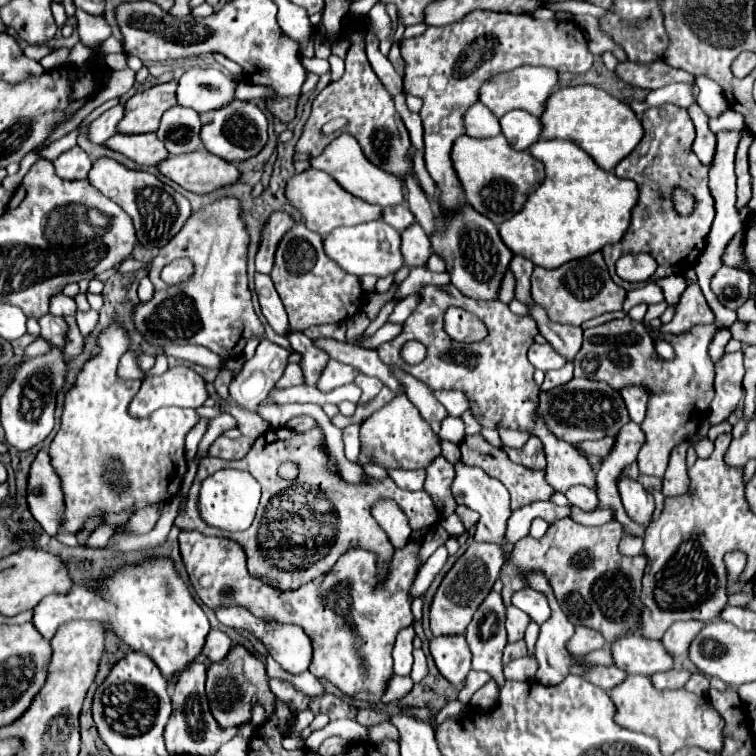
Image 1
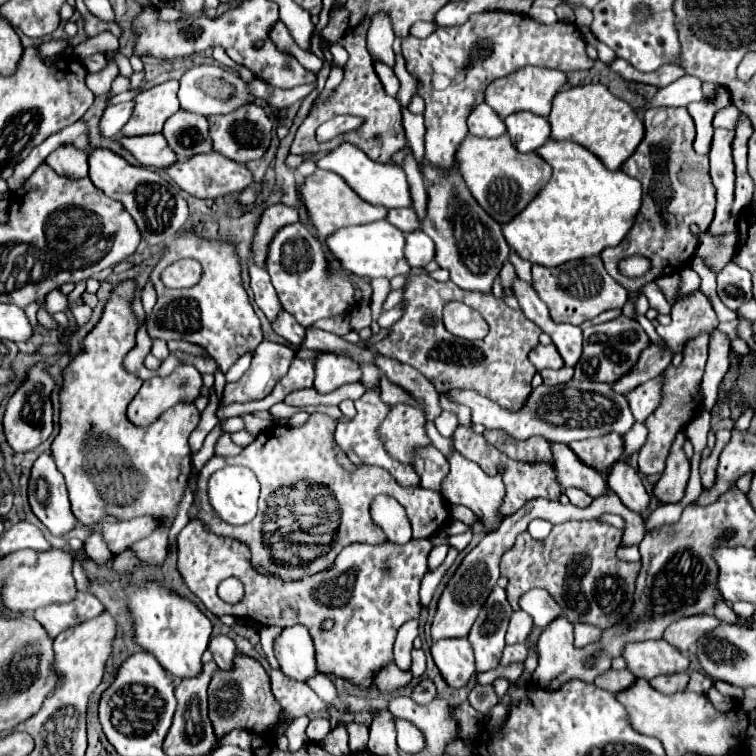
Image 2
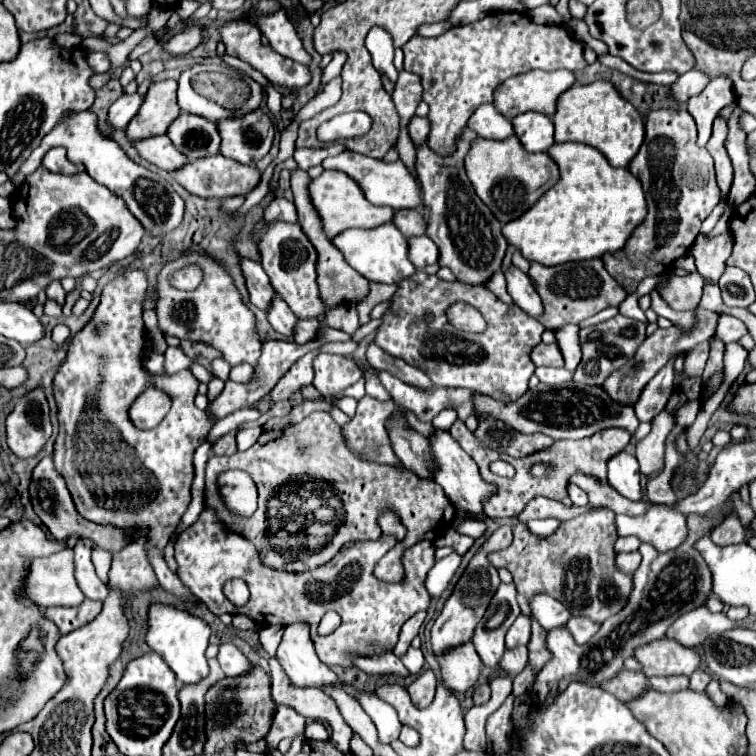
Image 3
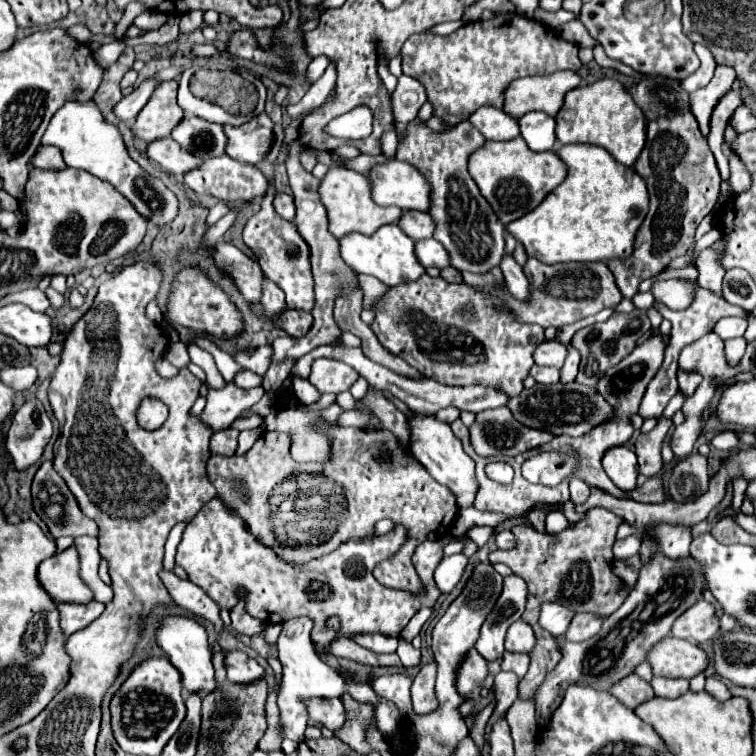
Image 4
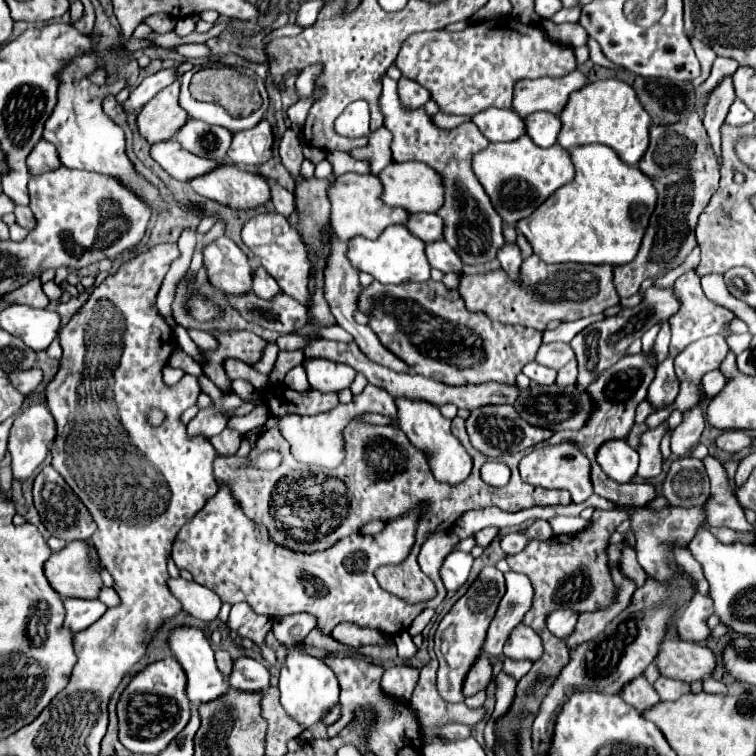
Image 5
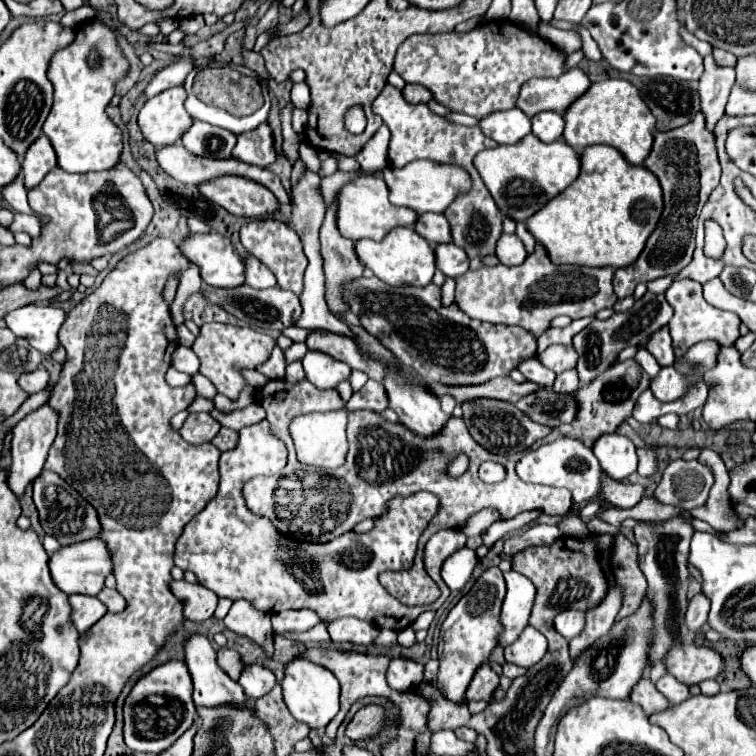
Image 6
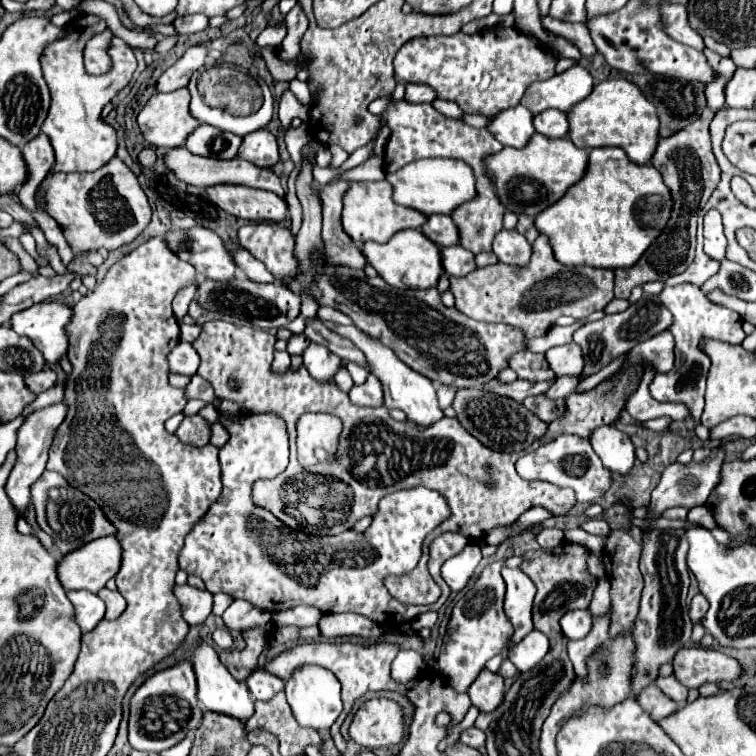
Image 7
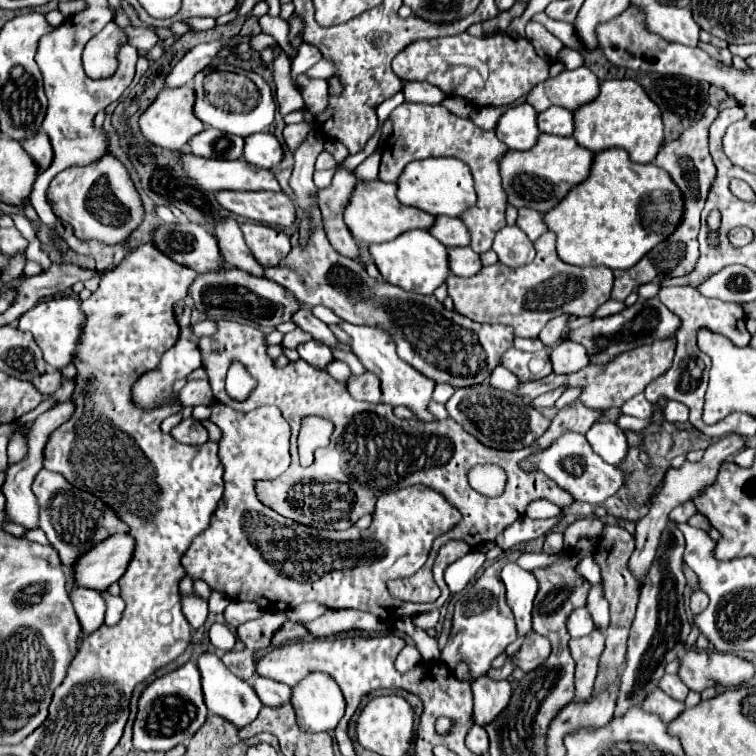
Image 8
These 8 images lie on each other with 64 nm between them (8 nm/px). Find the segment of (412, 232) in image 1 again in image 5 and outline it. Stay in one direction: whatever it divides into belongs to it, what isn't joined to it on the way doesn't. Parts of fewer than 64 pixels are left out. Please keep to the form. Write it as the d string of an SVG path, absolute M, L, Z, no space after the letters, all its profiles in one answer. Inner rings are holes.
M444 240L428 242L426 248L424 248L424 252L426 252L428 264L432 268L438 268L440 272L456 272L456 274L462 274L460 258L456 256L456 252Z

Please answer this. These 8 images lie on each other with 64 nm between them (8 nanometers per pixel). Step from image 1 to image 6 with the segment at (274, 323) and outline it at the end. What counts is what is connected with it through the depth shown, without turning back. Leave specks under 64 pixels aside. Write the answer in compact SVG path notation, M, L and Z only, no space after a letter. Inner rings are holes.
M216 232L210 234L192 234L188 240L178 242L180 250L184 250L184 256L200 266L202 280L212 286L212 288L238 288L246 282L246 268L244 268L244 258L236 252L232 242Z

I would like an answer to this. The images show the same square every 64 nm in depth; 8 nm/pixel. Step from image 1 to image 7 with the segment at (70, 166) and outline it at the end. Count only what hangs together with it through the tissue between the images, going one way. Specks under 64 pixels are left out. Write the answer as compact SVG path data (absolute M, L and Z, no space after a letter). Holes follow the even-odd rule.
M38 134L34 140L30 140L30 144L24 146L22 156L28 166L28 178L26 178L24 186L20 188L20 200L24 200L24 206L28 210L36 210L34 192L54 166L54 150L50 146L48 136Z

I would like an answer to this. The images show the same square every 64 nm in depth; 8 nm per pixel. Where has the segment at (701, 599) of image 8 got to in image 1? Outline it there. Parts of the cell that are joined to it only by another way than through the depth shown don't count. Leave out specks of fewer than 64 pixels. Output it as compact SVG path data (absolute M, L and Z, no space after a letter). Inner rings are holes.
M676 622L668 628L668 632L662 636L662 644L668 650L668 654L674 660L682 660L688 654L688 646L694 640L694 636L700 632L704 624L700 622Z

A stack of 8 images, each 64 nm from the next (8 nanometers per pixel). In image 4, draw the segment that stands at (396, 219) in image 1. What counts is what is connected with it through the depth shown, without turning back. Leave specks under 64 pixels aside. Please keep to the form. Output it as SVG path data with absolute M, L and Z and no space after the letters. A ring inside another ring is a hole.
M404 210L402 216L400 216L400 220L398 220L398 226L412 240L432 238L432 232L434 232L434 224L432 224L432 218L428 216L428 212Z

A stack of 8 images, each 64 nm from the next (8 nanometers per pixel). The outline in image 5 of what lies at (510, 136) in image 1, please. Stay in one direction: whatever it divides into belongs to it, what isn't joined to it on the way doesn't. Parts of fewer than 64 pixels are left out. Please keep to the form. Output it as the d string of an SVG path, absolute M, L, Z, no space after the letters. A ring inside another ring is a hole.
M534 112L524 118L526 134L532 142L540 148L550 148L556 144L556 136L560 130L560 120L556 114L550 112Z

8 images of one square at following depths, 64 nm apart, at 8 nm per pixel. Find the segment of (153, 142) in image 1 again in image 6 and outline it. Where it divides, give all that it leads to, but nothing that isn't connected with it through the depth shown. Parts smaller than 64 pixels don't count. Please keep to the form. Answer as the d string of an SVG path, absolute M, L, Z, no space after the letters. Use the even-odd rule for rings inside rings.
M180 142L170 144L170 146L164 146L164 148L158 148L158 150L156 150L156 160L158 160L158 164L162 166L164 172L168 172L174 180L178 180L178 182L182 182L182 184L194 184L194 186L196 186L196 184L200 184L200 182L204 182L204 180L212 180L212 178L216 178L216 176L224 176L224 174L236 174L236 176L238 176L238 174L240 174L240 176L248 176L248 178L252 178L252 180L264 184L266 188L270 188L270 190L274 192L274 196L278 198L280 206L288 206L288 204L290 204L290 194L284 190L280 178L274 176L274 174L272 174L270 170L266 170L266 168L240 164L238 160L232 160L232 158L230 158L230 160L200 158L200 156L194 156L192 152L188 152Z

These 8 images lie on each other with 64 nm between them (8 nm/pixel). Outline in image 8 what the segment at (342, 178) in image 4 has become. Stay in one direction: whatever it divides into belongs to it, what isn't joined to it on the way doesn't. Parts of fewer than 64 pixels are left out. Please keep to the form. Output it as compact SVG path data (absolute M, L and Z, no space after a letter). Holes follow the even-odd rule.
M358 180L344 210L344 222L350 234L354 236L356 242L362 242L362 244L380 244L380 242L394 240L402 232L408 232L414 228L430 228L432 220L434 220L432 214L400 204L396 198L396 184L380 182L380 180L378 182Z

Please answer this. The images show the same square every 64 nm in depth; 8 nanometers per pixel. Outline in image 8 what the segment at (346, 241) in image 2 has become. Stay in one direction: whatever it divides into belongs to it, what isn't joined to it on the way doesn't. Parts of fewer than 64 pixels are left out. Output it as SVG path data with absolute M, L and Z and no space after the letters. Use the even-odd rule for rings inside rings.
M408 230L400 234L392 242L384 244L370 244L368 246L370 256L374 258L380 274L386 282L400 286L408 292L420 292L420 294L432 294L448 276L448 248L440 244L434 236L430 236L426 230Z

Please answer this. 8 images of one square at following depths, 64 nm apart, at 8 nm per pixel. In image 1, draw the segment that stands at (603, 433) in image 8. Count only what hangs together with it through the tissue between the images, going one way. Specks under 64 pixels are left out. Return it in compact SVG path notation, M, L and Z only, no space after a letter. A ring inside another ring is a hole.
M622 474L618 480L618 492L620 492L622 504L630 520L642 528L648 528L652 522L652 514L654 514L652 494L646 492L640 482L628 478L626 474Z

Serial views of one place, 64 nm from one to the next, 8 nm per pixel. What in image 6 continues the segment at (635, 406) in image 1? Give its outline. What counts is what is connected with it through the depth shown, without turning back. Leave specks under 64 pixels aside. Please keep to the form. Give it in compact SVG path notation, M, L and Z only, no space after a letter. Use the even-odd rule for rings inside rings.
M658 372L658 376L650 384L650 390L660 402L672 402L688 390L688 382L690 380L680 376L678 372Z

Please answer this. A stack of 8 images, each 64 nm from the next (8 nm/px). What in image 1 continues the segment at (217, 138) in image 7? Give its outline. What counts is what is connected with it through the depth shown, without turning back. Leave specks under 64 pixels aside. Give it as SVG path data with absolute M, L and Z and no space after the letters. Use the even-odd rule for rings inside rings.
M176 104L164 112L156 136L158 140L164 142L170 154L184 154L202 148L198 132L200 132L198 112Z

